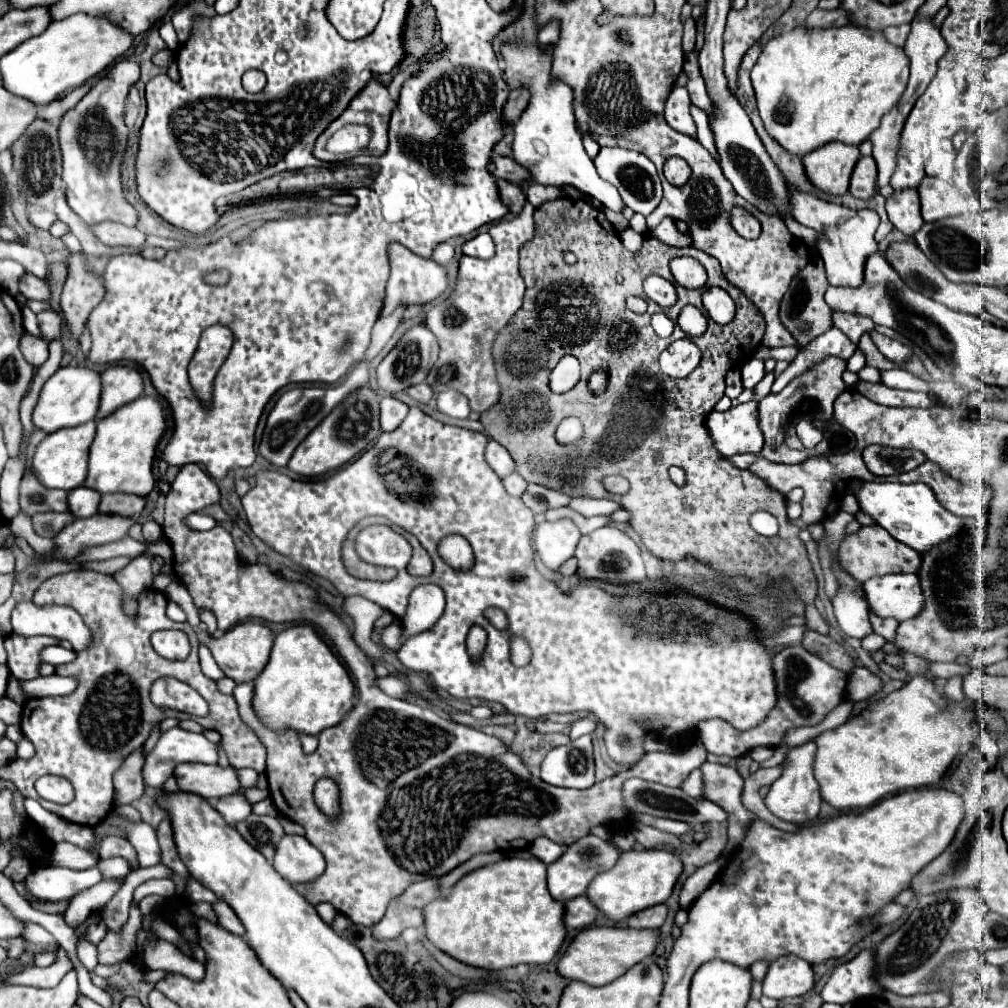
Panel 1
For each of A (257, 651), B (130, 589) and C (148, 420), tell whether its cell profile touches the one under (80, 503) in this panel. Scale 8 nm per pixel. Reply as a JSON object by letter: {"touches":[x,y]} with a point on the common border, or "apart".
{"A":"apart","B":"apart","C":{"touches":[92,489]}}

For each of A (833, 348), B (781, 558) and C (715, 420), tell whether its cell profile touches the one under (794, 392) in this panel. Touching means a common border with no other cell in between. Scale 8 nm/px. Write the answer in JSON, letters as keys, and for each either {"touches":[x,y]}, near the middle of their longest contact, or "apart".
{"A":{"touches":[808,370]},"B":{"touches":[735,465]},"C":{"touches":[762,435]}}

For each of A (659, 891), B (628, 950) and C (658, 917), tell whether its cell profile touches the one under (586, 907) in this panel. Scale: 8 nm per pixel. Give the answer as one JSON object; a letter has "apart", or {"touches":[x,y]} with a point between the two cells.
{"A":{"touches":[592,903]},"B":{"touches":[584,928]},"C":"apart"}

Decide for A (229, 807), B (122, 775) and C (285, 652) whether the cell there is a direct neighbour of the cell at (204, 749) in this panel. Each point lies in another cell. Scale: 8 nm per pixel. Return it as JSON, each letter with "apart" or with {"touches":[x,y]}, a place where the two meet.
{"A":"apart","B":{"touches":[141,773]},"C":"apart"}

